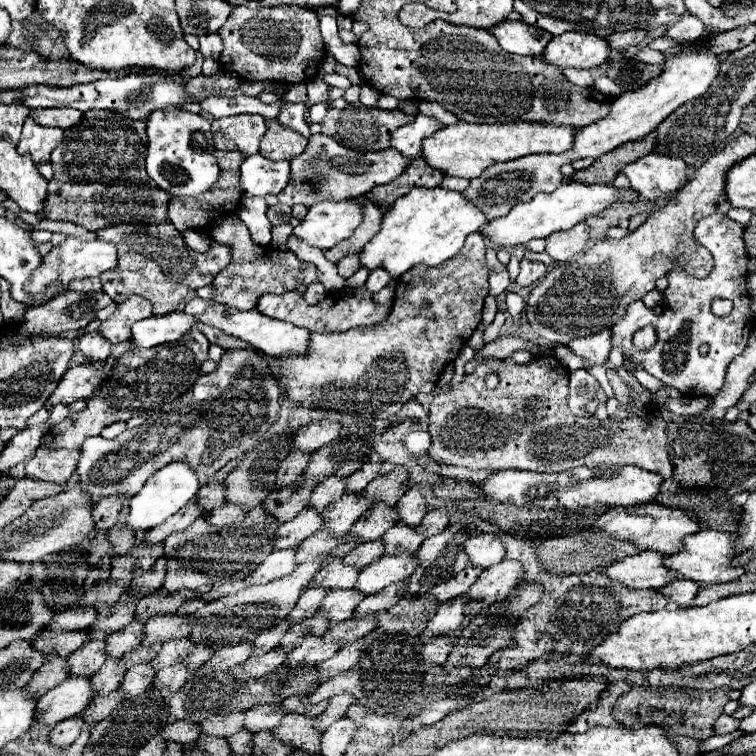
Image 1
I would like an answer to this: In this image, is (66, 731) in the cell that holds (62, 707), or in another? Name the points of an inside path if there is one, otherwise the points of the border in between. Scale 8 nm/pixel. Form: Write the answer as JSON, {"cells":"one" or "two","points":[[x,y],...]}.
{"cells":"two","points":[[51,726],[56,725],[56,723],[62,722],[64,719],[69,719],[70,717],[81,714]]}

